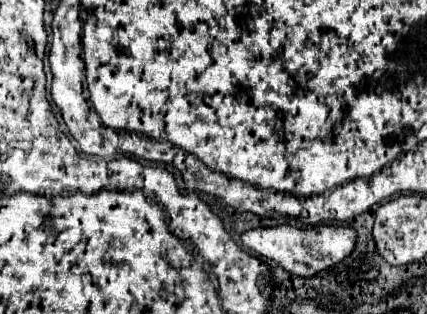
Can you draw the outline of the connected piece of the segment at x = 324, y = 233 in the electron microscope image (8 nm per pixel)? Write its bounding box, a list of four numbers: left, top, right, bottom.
[242,224,356,278]

